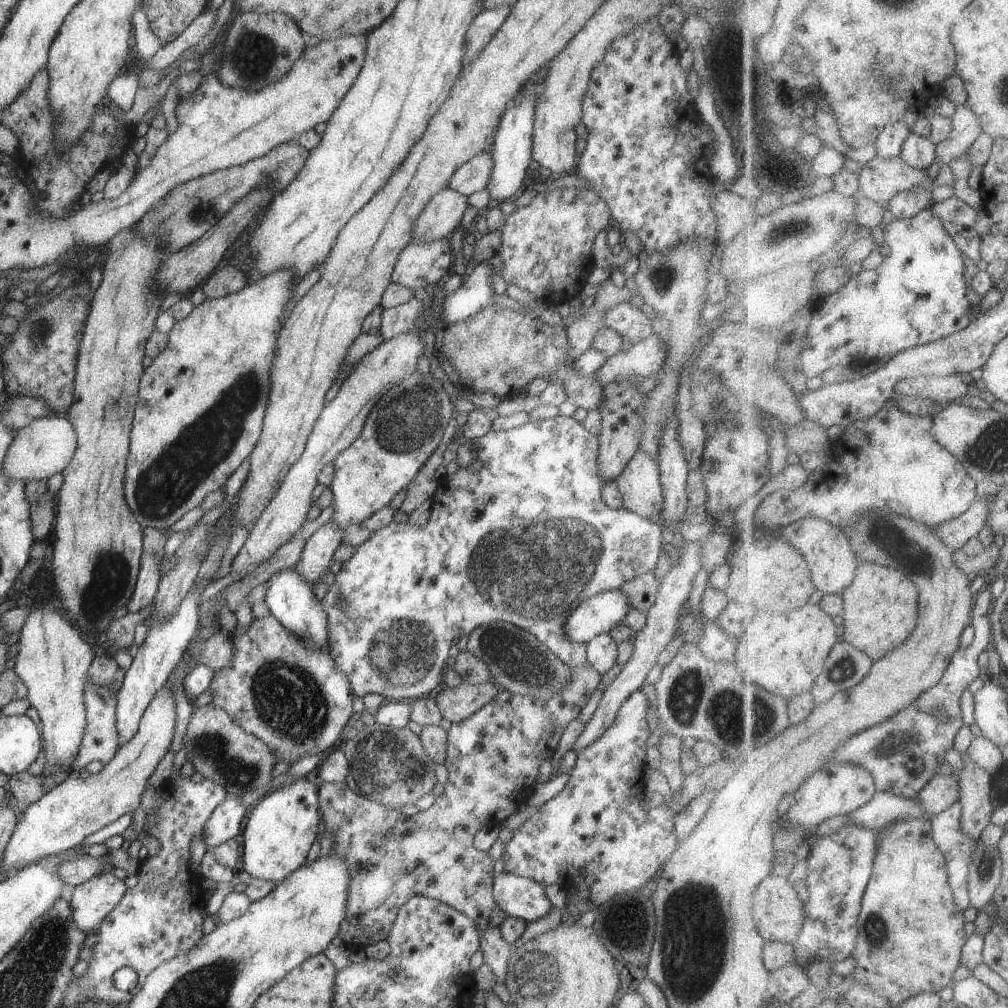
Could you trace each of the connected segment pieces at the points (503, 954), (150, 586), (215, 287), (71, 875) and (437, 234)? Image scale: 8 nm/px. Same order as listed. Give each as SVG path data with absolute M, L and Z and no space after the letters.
M489 928L481 932L480 946L483 952L483 962L488 964L497 977L497 982L505 982L511 944L502 938L499 928Z
M142 554L140 572L138 573L132 596L127 604L130 613L139 613L142 609L152 604L162 578L158 568L161 558L162 554Z
M234 265L222 266L202 282L200 288L206 299L219 299L237 293L249 284L247 276Z
M87 855L86 858L70 859L64 861L61 867L58 867L57 873L59 877L70 886L76 886L80 883L86 882L94 875L102 874L104 871L114 869L110 858L106 862L102 862L102 857L93 857Z
M448 188L435 194L417 216L411 230L412 238L424 242L448 238L468 208L467 197Z

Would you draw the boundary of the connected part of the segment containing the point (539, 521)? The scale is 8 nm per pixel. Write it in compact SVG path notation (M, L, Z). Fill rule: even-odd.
M559 414L547 420L543 419L536 422L528 422L524 426L509 429L507 431L488 431L483 437L477 439L466 440L461 438L461 445L457 449L457 459L455 461L459 467L452 476L447 476L448 484L447 486L444 484L444 488L442 488L444 492L436 492L436 494L432 494L432 496L430 496L430 499L434 505L431 508L431 517L427 524L423 527L414 527L408 523L396 523L396 521L392 521L390 524L388 524L388 526L374 531L371 534L371 537L357 548L357 551L352 555L352 558L348 559L348 562L345 562L341 566L340 572L335 576L335 582L330 586L324 599L321 600L322 606L326 611L327 629L329 630L329 655L336 663L336 666L348 677L353 694L364 697L366 694L373 692L374 694L380 694L380 696L383 696L385 701L412 701L419 699L420 697L428 697L428 694L430 694L432 690L436 690L436 688L438 688L438 686L444 682L444 672L446 667L451 663L448 650L450 650L452 642L454 642L454 638L464 639L475 628L478 628L478 626L496 621L510 623L511 625L521 628L522 632L528 631L530 634L533 634L542 644L545 644L557 656L558 659L564 662L564 664L567 664L569 667L579 667L588 664L585 643L574 642L565 635L564 625L566 619L573 613L573 611L576 610L576 607L581 602L588 600L591 596L606 591L618 590L625 582L632 580L635 576L640 576L641 574L646 574L647 572L654 572L656 564L658 564L658 560L660 560L663 533L658 518L647 518L624 508L612 509L604 503L600 497L600 492L604 482L606 481L604 481L599 475L599 463L597 462L599 446L599 439L588 432L582 422L576 421L572 416L565 417L564 415ZM474 460L480 460L480 462L482 462L480 472L471 472L468 470L468 468L466 468L466 466L470 466Z

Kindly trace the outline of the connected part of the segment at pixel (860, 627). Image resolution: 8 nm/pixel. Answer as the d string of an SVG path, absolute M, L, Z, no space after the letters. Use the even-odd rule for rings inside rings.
M868 561L860 566L860 576L845 592L844 639L869 654L875 661L898 649L919 628L919 586L899 570Z

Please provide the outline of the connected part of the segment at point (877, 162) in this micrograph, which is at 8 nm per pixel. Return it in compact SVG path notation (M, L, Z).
M877 155L863 165L861 173L862 192L870 201L887 207L891 200L901 192L916 186L936 186L936 180L930 178L924 169L908 164L902 155L885 157Z

